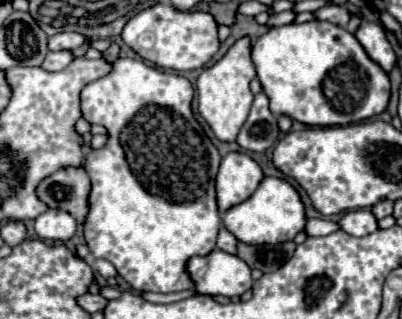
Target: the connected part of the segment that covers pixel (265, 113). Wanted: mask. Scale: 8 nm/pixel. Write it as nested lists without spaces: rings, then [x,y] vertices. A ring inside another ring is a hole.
[[[257,93],[247,123],[237,135],[237,143],[247,151],[265,151],[279,139],[277,117],[269,109],[269,99],[265,93]]]

